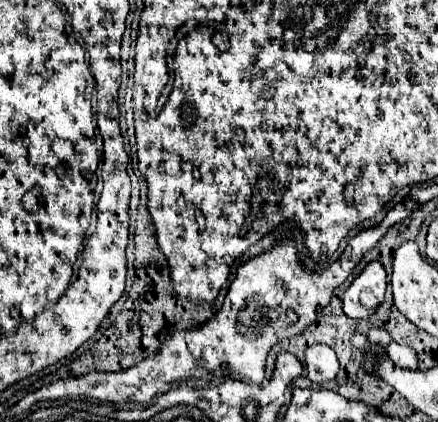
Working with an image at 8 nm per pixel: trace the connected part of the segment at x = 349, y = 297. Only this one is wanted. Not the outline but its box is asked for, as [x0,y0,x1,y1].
[343,262,387,318]

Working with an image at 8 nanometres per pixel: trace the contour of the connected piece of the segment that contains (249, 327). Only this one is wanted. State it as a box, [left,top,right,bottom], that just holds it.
[53,210,393,402]

